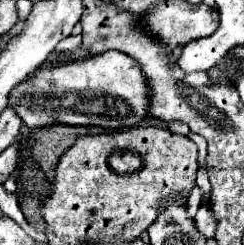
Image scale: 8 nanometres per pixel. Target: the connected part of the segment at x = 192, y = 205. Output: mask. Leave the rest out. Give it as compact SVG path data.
M195 183L193 189L190 192L188 199L188 216L194 219L202 203L202 195L198 185Z

